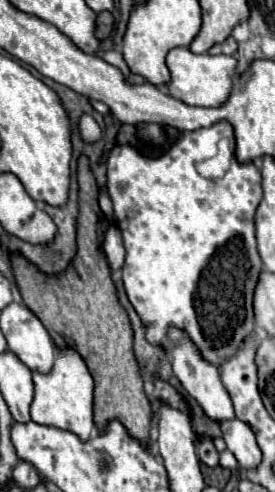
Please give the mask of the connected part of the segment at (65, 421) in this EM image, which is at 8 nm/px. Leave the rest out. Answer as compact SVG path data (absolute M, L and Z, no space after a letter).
M57 346L55 364L51 372L41 374L33 372L35 396L31 402L31 418L37 424L49 424L55 428L65 428L69 432L77 432L81 440L87 440L91 432L95 432L93 422L93 378L87 370L83 358L69 346Z

